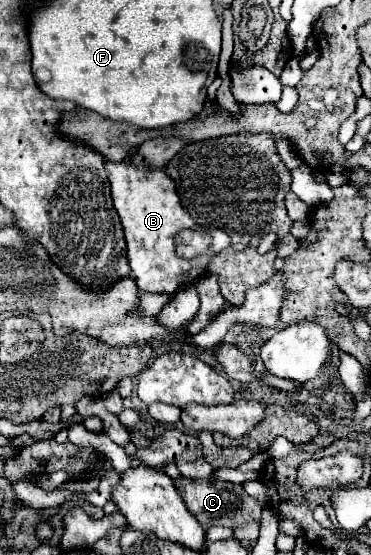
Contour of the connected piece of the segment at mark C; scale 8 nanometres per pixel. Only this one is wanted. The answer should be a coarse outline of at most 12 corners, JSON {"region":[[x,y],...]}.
{"region":[[180,476],[174,486],[204,528],[262,518],[240,484]]}

